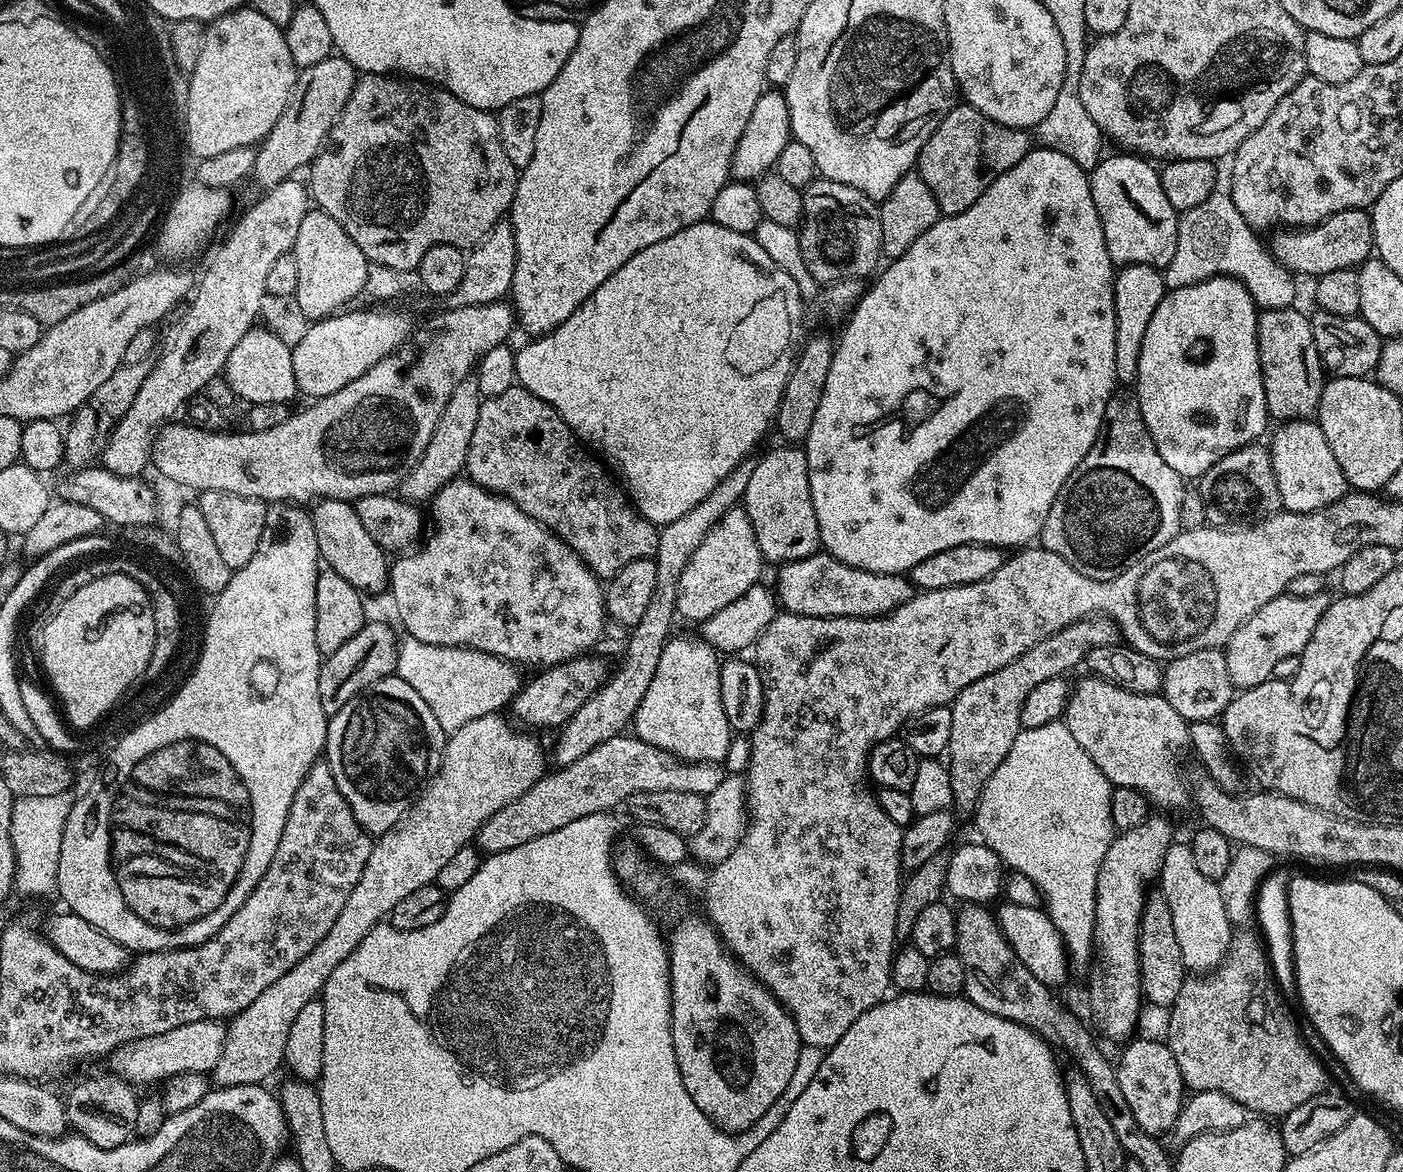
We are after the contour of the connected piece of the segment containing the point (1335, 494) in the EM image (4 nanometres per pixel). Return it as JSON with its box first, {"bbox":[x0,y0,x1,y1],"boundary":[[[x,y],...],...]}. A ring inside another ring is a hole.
{"bbox":[1270,419,1349,512],"boundary":[[[1315,419],[1290,420],[1279,425],[1280,428],[1272,436],[1270,451],[1274,478],[1278,482],[1280,503],[1285,512],[1313,512],[1322,510],[1334,502],[1338,502],[1349,491],[1346,478],[1342,474],[1342,466],[1338,466],[1338,458],[1334,458],[1334,450],[1330,450],[1330,442],[1326,442],[1326,434],[1322,434]]]}

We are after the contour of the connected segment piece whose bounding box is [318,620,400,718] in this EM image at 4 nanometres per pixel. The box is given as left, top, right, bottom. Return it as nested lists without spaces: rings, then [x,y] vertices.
[[[376,620],[365,623],[364,627],[345,642],[338,646],[334,654],[323,657],[318,674],[318,698],[322,698],[322,710],[331,718],[350,698],[354,698],[364,688],[374,682],[393,675],[396,671],[396,659],[399,657],[400,645],[398,635],[388,624]]]

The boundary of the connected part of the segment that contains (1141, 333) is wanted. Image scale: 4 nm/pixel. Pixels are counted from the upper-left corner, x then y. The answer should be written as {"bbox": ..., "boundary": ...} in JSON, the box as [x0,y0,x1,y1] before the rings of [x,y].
{"bbox":[1113,264,1167,386],"boundary":[[[1145,264],[1123,265],[1113,279],[1115,294],[1115,376],[1117,383],[1122,386],[1133,385],[1137,378],[1138,357],[1142,350],[1142,341],[1146,336],[1146,329],[1154,311],[1158,308],[1167,287],[1163,273]]]}

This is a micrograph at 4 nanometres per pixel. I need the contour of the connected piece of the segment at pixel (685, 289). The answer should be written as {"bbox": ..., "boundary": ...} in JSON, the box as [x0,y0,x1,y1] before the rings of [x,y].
{"bbox":[516,218,802,526],"boundary":[[[710,218],[699,220],[694,226],[686,226],[686,230],[678,230],[678,234],[674,234],[662,242],[654,242],[654,246],[646,246],[646,250],[638,250],[638,254],[634,254],[634,258],[630,258],[630,262],[626,262],[626,266],[614,270],[614,274],[610,274],[610,278],[606,278],[606,282],[602,282],[602,286],[598,286],[598,290],[594,290],[594,294],[590,294],[590,298],[586,298],[586,302],[582,302],[582,306],[578,306],[578,310],[574,310],[574,314],[570,314],[570,318],[566,318],[566,322],[562,322],[562,326],[558,326],[553,332],[546,333],[545,336],[529,339],[527,341],[529,344],[524,349],[519,349],[518,352],[516,379],[519,387],[530,390],[530,394],[542,398],[542,402],[549,404],[567,422],[577,440],[603,457],[607,467],[618,477],[619,483],[628,499],[632,501],[636,511],[641,516],[646,517],[651,524],[663,526],[674,522],[674,518],[682,518],[682,514],[686,514],[686,510],[694,510],[694,506],[698,506],[698,502],[702,502],[706,498],[706,494],[710,494],[710,490],[714,490],[714,486],[718,486],[718,482],[722,482],[722,478],[726,478],[726,474],[730,474],[739,464],[745,463],[749,459],[748,455],[759,446],[760,439],[767,434],[768,428],[770,432],[776,418],[776,412],[779,410],[784,397],[786,382],[790,378],[792,367],[796,364],[798,345],[801,343],[800,304],[802,305],[802,297],[794,278],[790,278],[790,274],[786,274],[786,270],[782,270],[782,266],[778,266],[778,262],[774,262],[774,258],[770,258],[770,254],[766,254],[766,250],[762,250],[762,246],[758,246],[755,235],[738,230],[726,230],[726,226],[718,226]]]}

